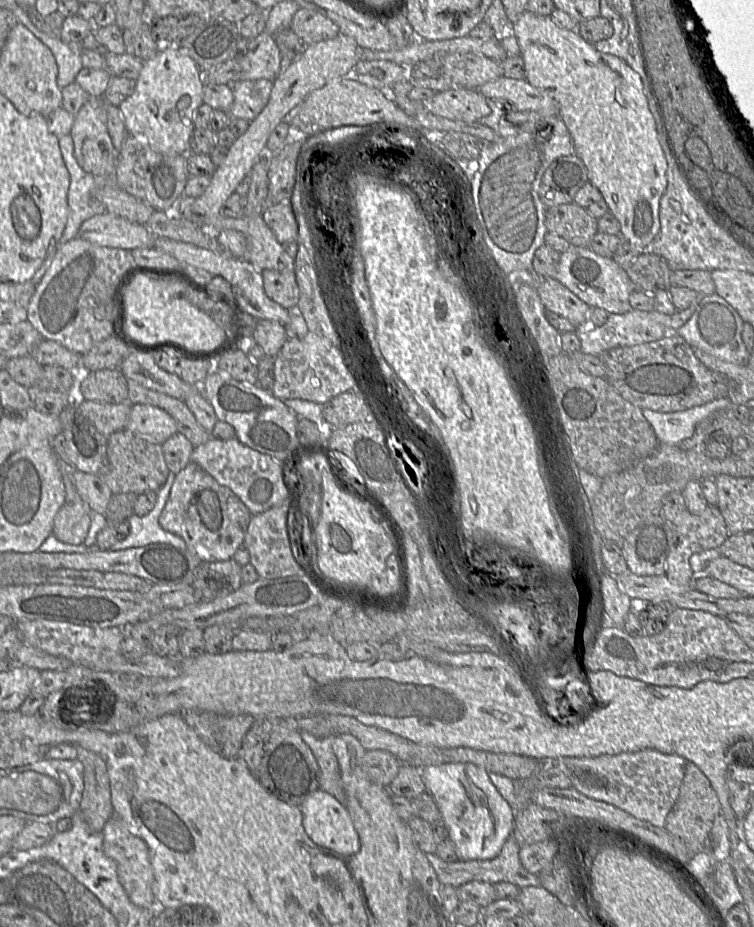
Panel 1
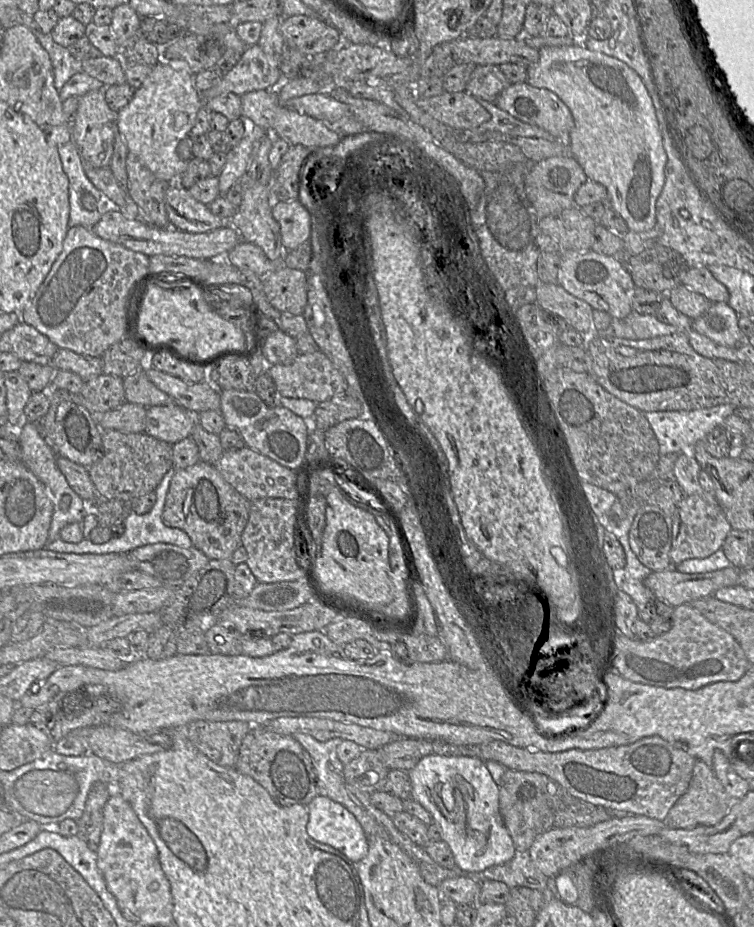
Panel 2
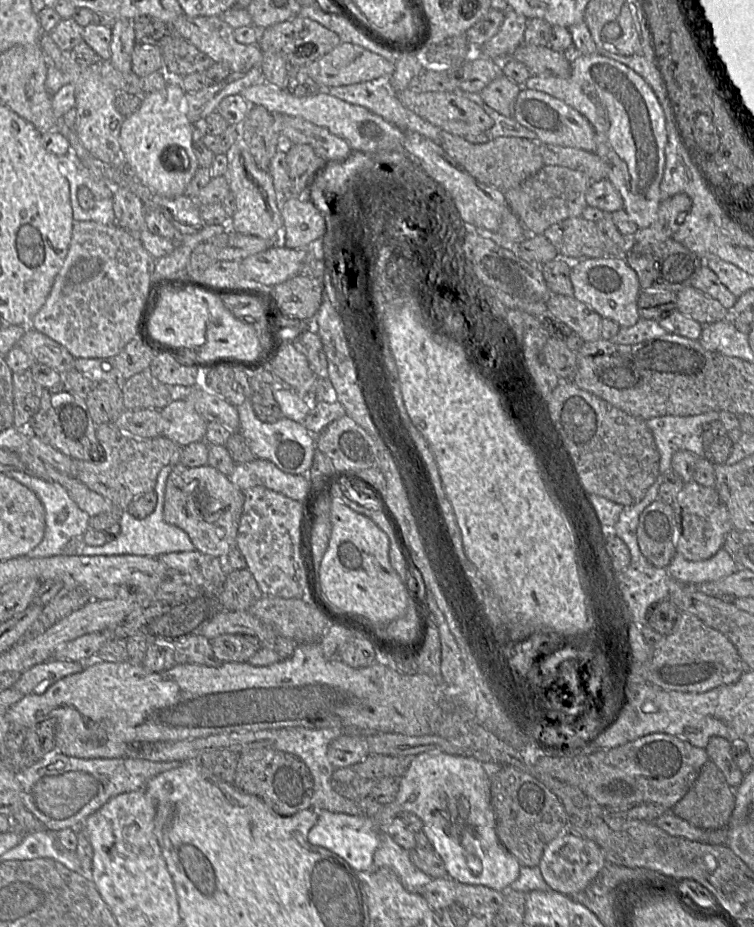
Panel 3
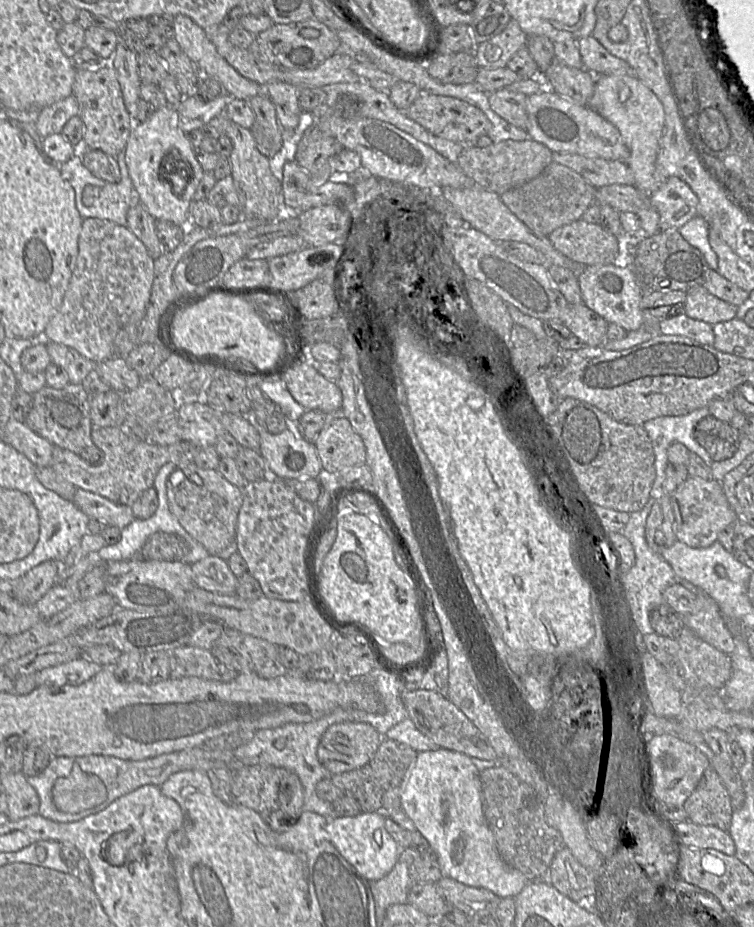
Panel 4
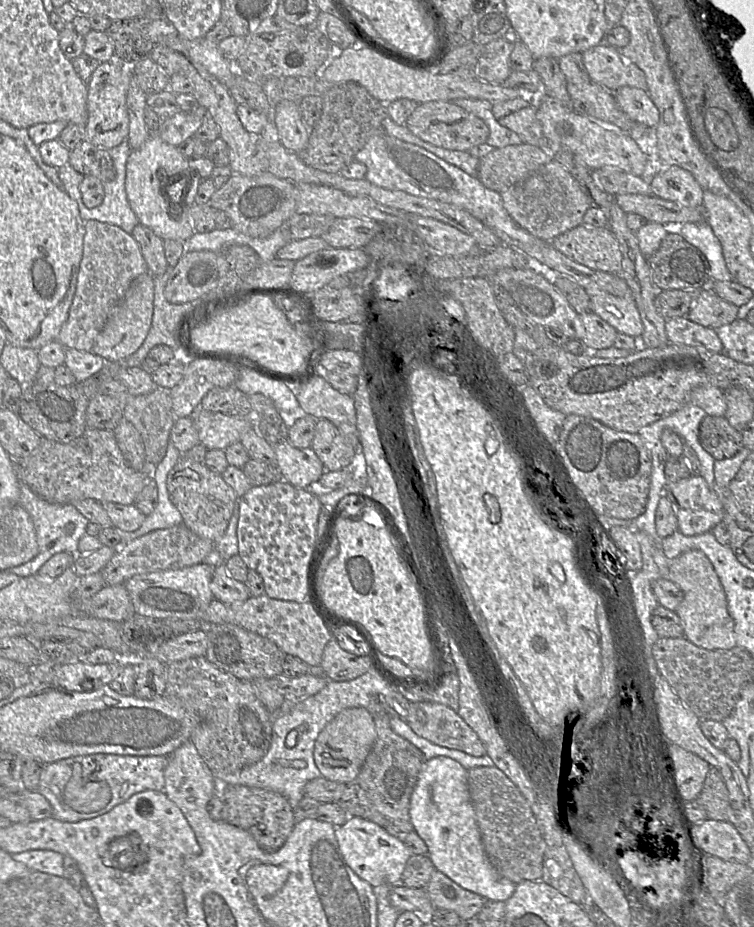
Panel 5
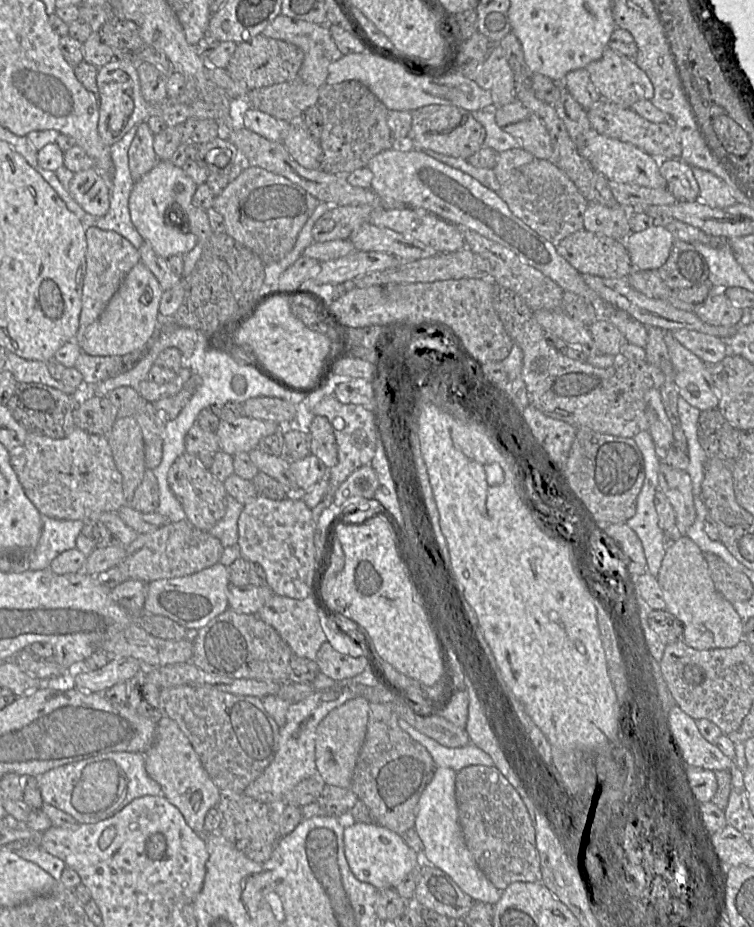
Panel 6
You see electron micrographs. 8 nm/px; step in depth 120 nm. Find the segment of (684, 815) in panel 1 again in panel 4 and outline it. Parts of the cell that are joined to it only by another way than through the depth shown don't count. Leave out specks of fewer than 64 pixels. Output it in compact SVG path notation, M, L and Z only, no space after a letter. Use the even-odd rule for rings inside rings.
M709 766L683 805L689 821L730 831L733 807L730 795L716 770Z

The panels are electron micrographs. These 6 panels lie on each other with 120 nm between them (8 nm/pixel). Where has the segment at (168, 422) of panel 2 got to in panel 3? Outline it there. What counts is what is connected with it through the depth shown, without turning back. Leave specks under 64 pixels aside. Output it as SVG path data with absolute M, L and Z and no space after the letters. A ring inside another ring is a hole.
M172 400L160 410L164 419L164 436L181 446L204 440L207 421L186 400Z

